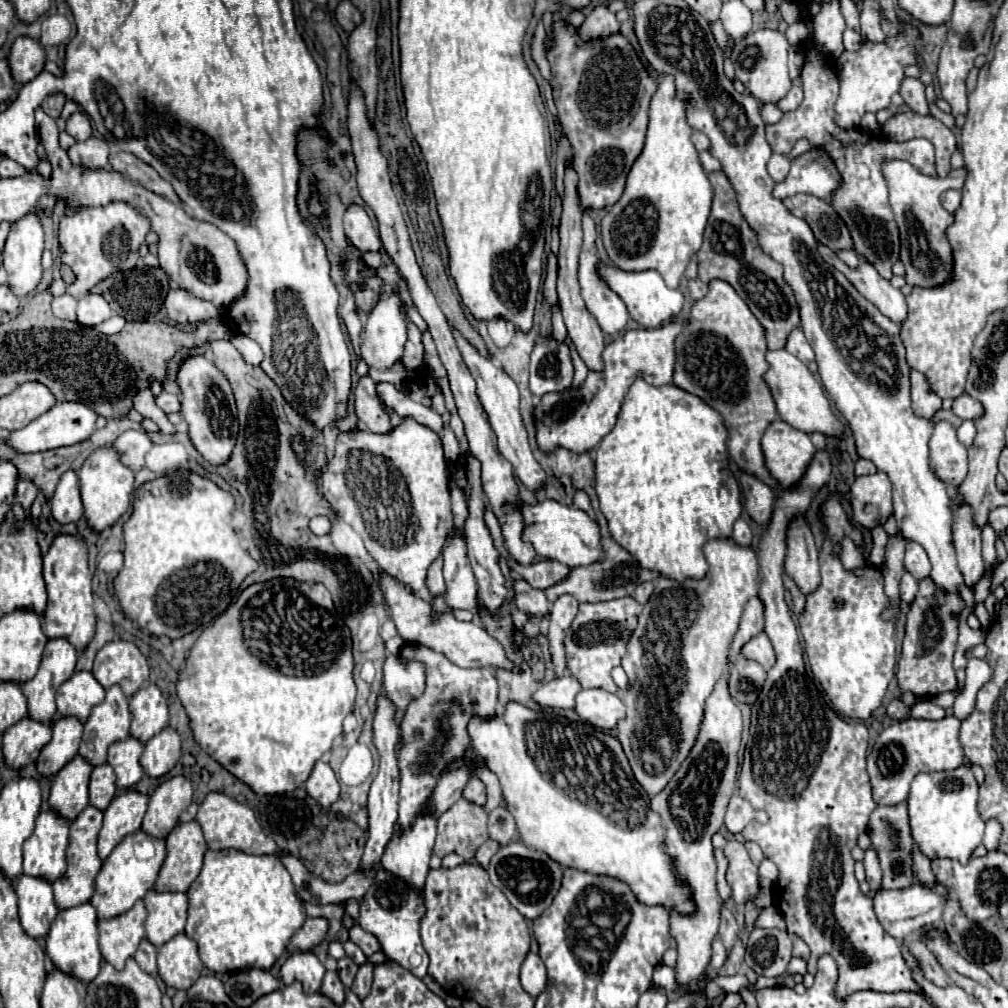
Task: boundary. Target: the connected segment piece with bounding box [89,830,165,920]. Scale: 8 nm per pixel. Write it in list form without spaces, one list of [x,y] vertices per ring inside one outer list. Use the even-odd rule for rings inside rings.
[[[141,830],[125,836],[111,852],[111,856],[103,862],[103,868],[95,878],[95,892],[89,904],[97,910],[97,916],[107,920],[127,912],[139,898],[147,894],[147,890],[151,890],[163,860],[165,860],[165,840],[151,838]]]

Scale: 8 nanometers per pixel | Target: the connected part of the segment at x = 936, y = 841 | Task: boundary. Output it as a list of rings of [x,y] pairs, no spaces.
[[[969,766],[949,772],[917,774],[909,792],[909,824],[915,846],[929,858],[951,858],[967,864],[983,840],[985,822],[977,810],[979,784]]]

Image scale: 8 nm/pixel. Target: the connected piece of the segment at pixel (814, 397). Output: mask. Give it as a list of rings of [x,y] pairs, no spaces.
[[[767,350],[765,354],[767,362],[769,362],[769,370],[763,374],[763,380],[767,382],[771,394],[773,394],[773,400],[775,400],[775,406],[777,406],[777,412],[779,416],[791,424],[793,428],[797,430],[803,430],[807,434],[811,432],[821,432],[821,434],[829,434],[829,436],[837,436],[837,438],[843,438],[845,430],[843,430],[843,424],[835,418],[835,414],[831,412],[829,408],[829,400],[823,392],[823,386],[821,382],[809,372],[807,364],[803,364],[801,360],[797,360],[797,356],[789,354],[787,350]]]

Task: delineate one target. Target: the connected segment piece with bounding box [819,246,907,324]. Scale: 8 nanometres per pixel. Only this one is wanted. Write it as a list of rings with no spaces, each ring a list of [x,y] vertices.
[[[819,246],[821,256],[825,256],[827,264],[833,264],[839,272],[843,272],[847,276],[847,280],[861,292],[861,296],[865,296],[869,302],[873,302],[881,314],[889,316],[893,322],[901,324],[901,320],[905,320],[907,316],[907,302],[905,296],[901,294],[901,290],[893,288],[889,284],[889,280],[885,280],[873,264],[863,262],[859,268],[849,268],[845,262],[841,262],[837,258],[837,254],[827,248],[827,246]]]

